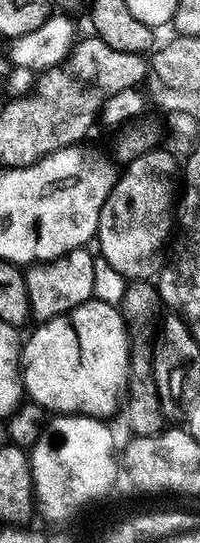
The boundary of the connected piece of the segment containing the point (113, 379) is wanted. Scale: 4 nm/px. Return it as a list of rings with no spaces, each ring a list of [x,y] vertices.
[[[92,297],[87,303],[37,326],[22,347],[20,366],[25,394],[50,413],[90,415],[93,419],[105,420],[117,407],[119,410],[130,382],[130,334],[126,332],[121,310],[115,304]]]

